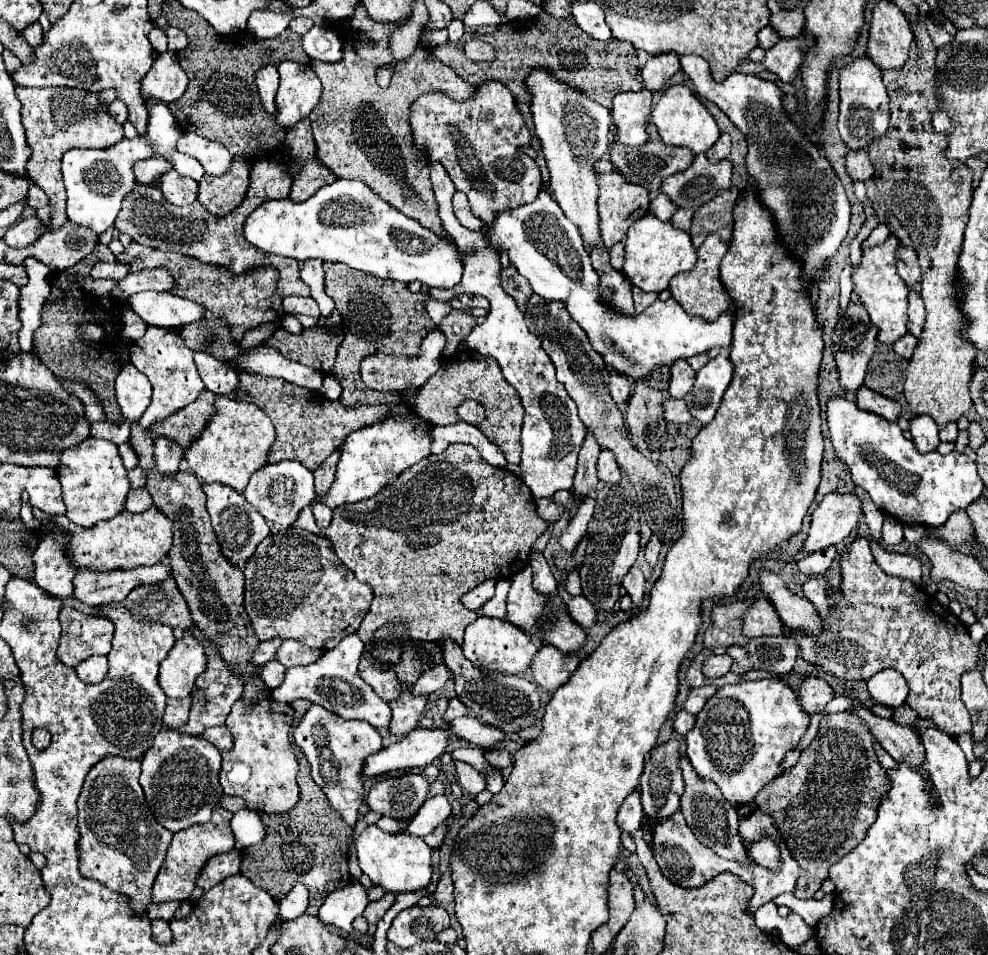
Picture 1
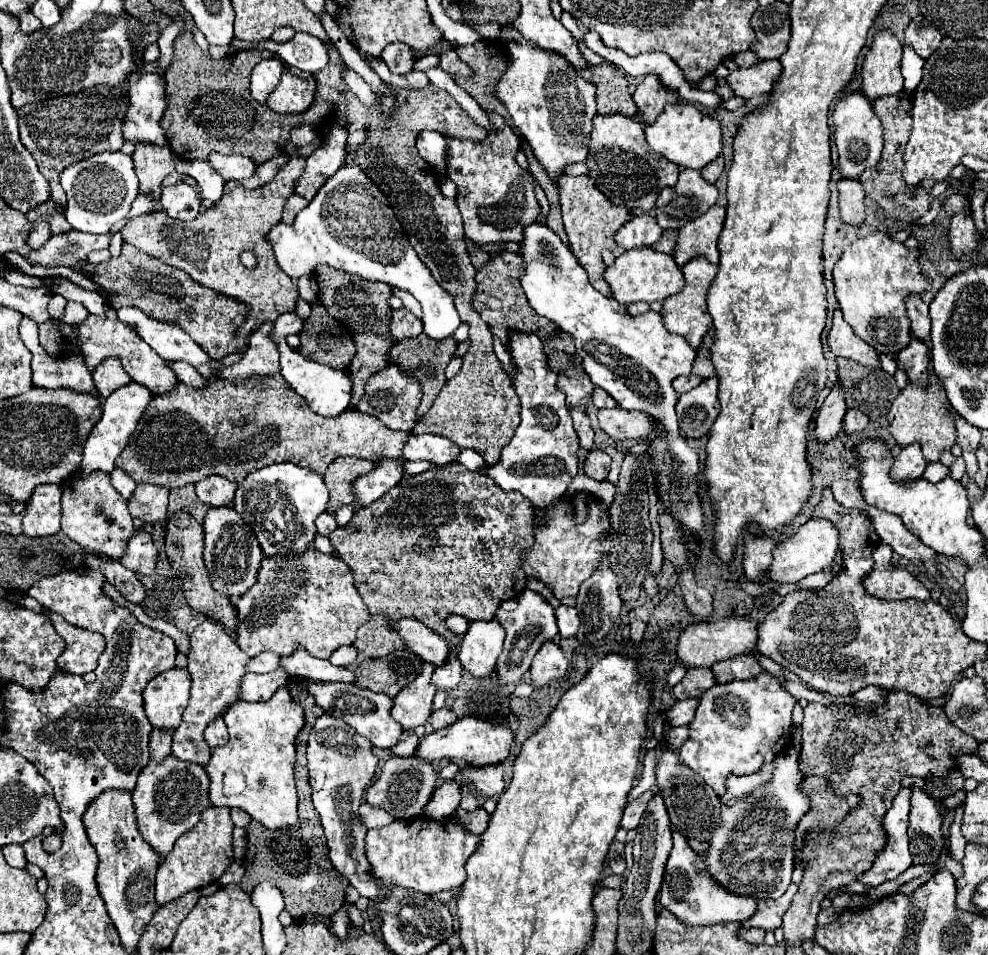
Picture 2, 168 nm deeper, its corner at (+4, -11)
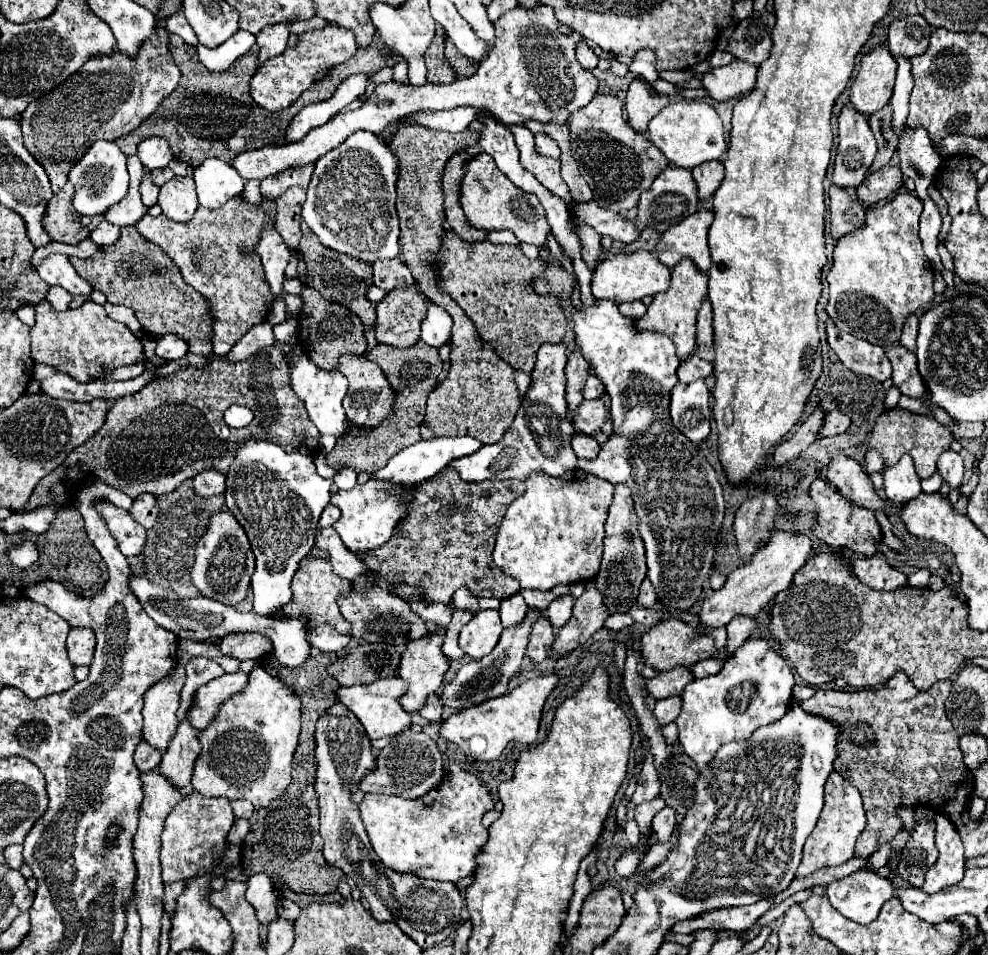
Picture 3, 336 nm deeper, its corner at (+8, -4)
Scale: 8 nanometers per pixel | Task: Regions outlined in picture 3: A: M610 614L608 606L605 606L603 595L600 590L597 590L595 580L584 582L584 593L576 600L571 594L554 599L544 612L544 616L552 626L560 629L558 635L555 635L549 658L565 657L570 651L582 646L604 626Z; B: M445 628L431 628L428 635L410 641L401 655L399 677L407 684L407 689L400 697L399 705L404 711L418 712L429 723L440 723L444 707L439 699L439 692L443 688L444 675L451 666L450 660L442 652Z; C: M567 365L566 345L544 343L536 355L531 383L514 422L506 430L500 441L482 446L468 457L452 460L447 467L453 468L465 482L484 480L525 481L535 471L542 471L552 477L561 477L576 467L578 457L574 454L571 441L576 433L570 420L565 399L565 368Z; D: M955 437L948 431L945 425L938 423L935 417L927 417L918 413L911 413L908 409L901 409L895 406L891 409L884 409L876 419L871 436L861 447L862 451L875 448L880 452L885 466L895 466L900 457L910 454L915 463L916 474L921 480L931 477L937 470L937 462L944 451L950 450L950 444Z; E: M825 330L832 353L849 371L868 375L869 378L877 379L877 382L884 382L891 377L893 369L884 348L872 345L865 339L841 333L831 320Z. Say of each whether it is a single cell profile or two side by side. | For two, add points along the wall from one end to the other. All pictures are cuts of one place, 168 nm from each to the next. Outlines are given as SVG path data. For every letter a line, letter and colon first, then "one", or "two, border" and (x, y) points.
A: two, border (575, 600), (572, 605), (571, 617), (560, 629)
B: two, border (438, 694), (432, 692), (416, 711)
C: one
D: one
E: one

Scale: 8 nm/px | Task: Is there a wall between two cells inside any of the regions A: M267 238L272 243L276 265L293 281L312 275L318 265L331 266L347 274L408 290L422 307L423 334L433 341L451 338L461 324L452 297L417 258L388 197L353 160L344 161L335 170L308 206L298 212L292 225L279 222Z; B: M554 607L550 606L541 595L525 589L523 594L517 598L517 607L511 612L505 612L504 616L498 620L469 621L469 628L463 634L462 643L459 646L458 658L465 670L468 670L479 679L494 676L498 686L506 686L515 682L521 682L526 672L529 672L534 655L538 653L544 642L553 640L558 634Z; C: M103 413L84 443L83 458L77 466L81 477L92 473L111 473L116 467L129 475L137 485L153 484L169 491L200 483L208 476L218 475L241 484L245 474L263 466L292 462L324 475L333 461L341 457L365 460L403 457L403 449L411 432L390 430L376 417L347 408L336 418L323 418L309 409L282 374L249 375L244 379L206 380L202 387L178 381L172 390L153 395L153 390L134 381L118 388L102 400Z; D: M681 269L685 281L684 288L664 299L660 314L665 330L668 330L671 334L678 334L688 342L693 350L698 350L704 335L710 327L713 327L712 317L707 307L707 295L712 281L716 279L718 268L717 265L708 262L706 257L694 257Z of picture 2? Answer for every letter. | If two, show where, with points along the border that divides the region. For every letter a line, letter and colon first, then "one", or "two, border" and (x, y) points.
A: one
B: two, border (501, 622), (504, 630), (504, 639), (492, 675)
C: two, border (153, 395), (144, 406), (132, 433), (127, 439), (126, 445), (115, 458), (114, 467)
D: one

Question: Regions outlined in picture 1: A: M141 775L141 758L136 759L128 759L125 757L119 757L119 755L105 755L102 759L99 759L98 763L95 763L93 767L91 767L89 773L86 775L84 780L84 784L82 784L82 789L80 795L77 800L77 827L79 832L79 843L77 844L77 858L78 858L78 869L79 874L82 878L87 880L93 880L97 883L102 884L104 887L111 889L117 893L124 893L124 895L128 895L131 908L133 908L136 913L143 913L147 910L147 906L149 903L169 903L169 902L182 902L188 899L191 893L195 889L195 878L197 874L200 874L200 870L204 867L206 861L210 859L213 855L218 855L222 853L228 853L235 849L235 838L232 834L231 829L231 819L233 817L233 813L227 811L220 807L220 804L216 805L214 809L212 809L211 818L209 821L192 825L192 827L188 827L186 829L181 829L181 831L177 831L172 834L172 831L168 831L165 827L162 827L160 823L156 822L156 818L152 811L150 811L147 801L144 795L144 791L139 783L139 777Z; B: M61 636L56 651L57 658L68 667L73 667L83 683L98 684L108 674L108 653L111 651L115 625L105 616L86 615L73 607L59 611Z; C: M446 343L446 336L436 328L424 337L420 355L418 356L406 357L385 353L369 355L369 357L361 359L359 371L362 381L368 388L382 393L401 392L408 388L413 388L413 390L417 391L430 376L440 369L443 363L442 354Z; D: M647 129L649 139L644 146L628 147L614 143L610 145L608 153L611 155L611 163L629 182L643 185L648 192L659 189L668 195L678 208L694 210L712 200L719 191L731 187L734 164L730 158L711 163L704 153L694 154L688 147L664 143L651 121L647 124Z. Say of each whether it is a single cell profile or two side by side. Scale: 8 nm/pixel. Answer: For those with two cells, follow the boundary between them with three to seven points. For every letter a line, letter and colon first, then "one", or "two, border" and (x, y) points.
A: two, border (173, 834), (167, 846), (163, 863), (159, 867), (151, 886), (150, 898), (152, 901)
B: two, border (106, 656), (93, 655), (73, 667)
C: one
D: two, border (695, 154), (693, 161), (689, 165), (683, 170), (669, 175), (660, 184), (659, 189)

